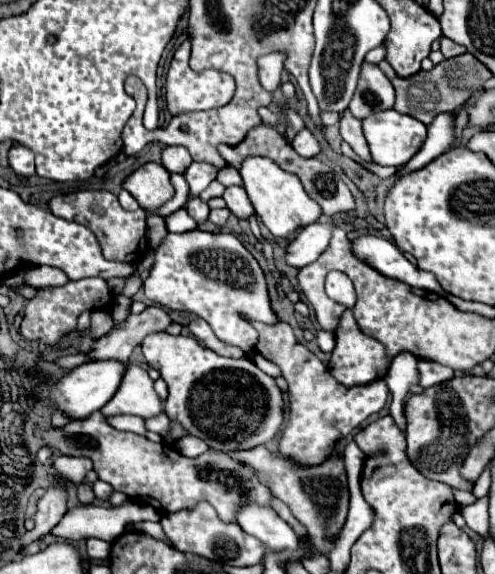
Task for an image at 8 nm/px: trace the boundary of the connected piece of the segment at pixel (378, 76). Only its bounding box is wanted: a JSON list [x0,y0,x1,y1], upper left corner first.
[349,63,395,119]

